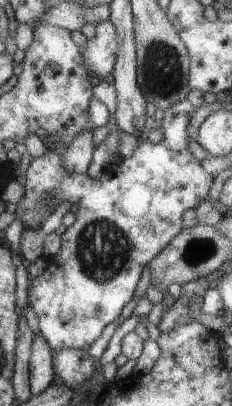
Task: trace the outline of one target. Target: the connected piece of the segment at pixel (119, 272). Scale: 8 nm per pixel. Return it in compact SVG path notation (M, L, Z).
M183 100L170 108L165 110L165 116L159 126L155 126L157 130L157 137L149 137L147 135L140 136L139 146L135 148L133 156L129 158L122 158L118 163L112 163L107 167L103 175L99 179L91 178L88 174L73 174L69 172L63 162L61 162L61 156L57 151L51 150L48 151L45 156L40 158L35 158L29 169L27 170L27 183L26 183L26 192L25 196L21 198L21 202L17 205L16 217L24 223L24 227L33 226L33 230L38 230L42 227L43 223L46 222L46 219L49 218L50 213L54 210L54 207L61 203L63 200L72 200L76 201L79 204L79 210L75 216L77 220L67 228L67 231L61 235L61 249L59 253L48 262L47 269L43 274L37 276L37 278L31 278L30 290L29 290L29 303L37 316L39 317L39 333L43 336L43 339L49 344L49 347L52 350L61 350L61 349L76 349L76 350L85 350L90 351L93 342L97 338L101 337L102 331L105 329L105 326L108 326L110 323L113 323L121 315L123 307L132 300L135 296L135 290L137 290L137 283L141 280L143 274L143 268L148 266L151 263L151 260L175 238L179 235L181 230L184 230L184 220L183 212L185 210L195 209L202 200L208 200L208 194L210 188L212 187L214 177L211 174L208 174L201 166L201 162L191 154L189 151L189 136L187 135L187 126L191 122L191 117L195 114L196 107L191 104L189 100Z

